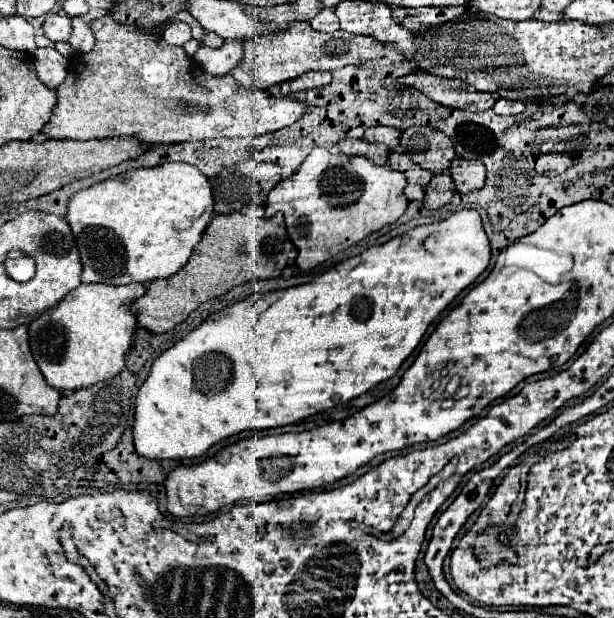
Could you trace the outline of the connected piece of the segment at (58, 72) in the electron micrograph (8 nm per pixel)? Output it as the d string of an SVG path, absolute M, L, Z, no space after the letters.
M53 47L37 48L33 53L36 57L36 71L46 87L56 89L68 75L68 61Z

